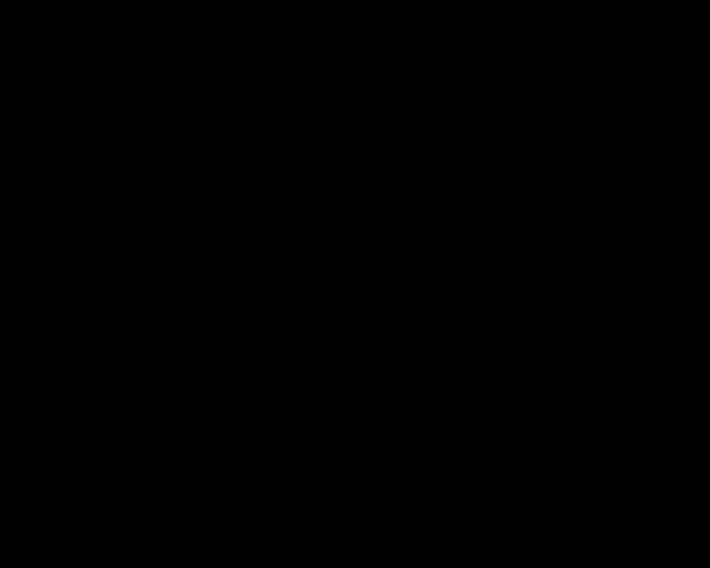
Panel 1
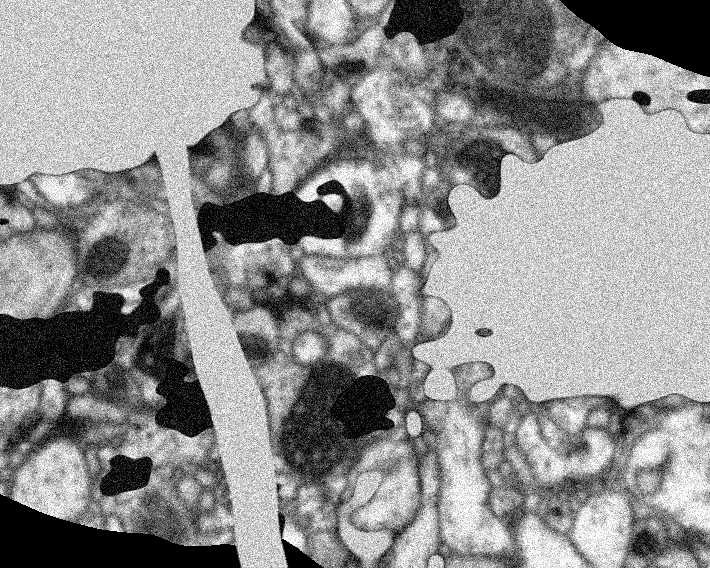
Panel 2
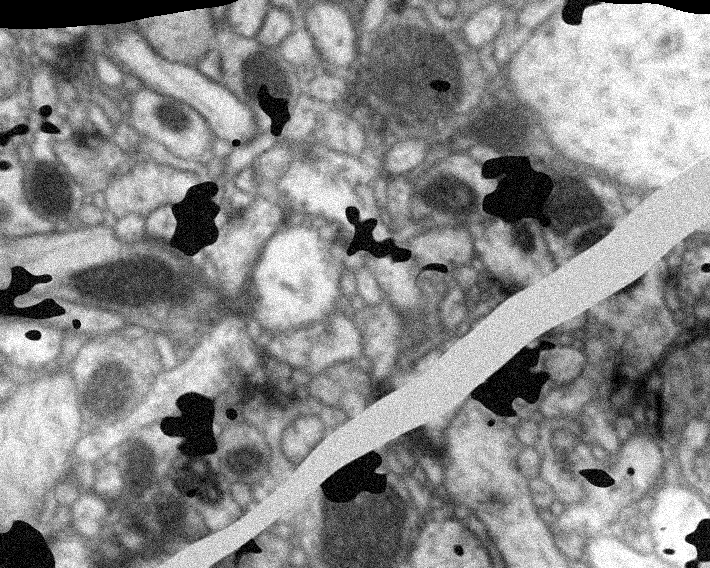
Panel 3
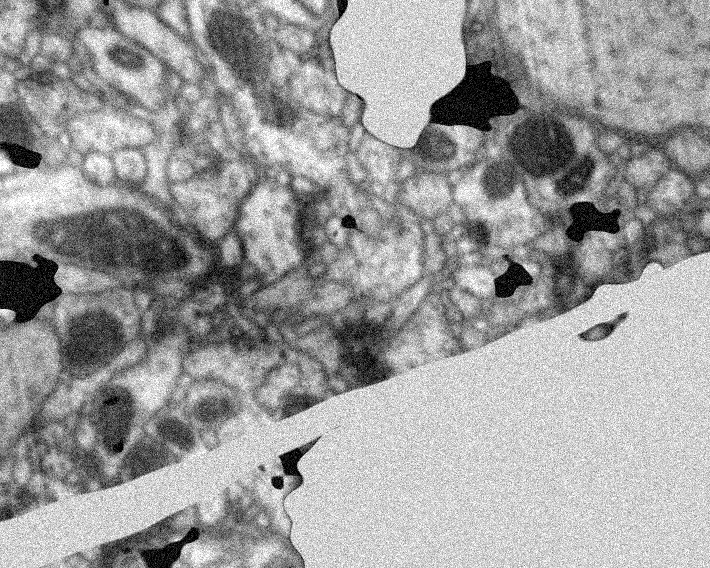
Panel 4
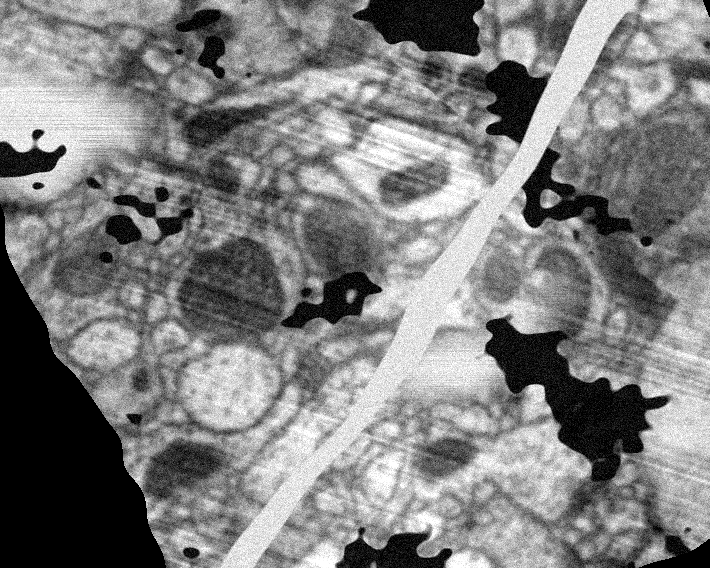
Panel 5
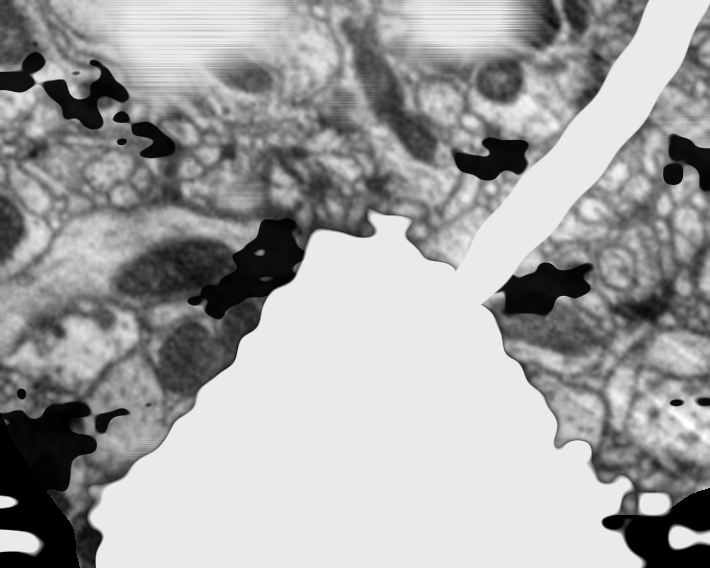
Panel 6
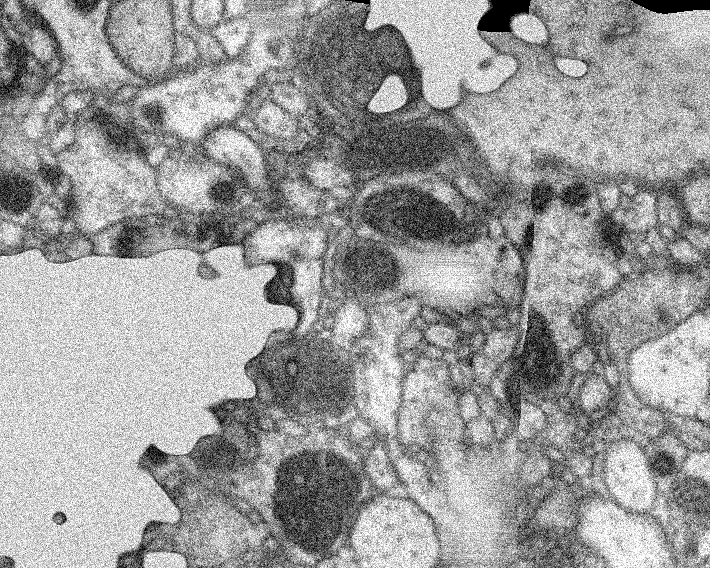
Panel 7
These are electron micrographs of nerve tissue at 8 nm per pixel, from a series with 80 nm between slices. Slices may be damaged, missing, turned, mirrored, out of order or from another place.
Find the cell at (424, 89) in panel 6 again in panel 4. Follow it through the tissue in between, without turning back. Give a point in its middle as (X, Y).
(427, 195)

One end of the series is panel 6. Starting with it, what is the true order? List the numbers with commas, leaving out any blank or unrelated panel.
6, 4, 3, 2, 5, 7

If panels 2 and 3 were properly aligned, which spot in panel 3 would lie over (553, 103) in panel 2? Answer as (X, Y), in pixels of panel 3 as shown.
(478, 120)

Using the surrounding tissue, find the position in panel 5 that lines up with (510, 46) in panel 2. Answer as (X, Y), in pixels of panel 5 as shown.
(644, 202)

